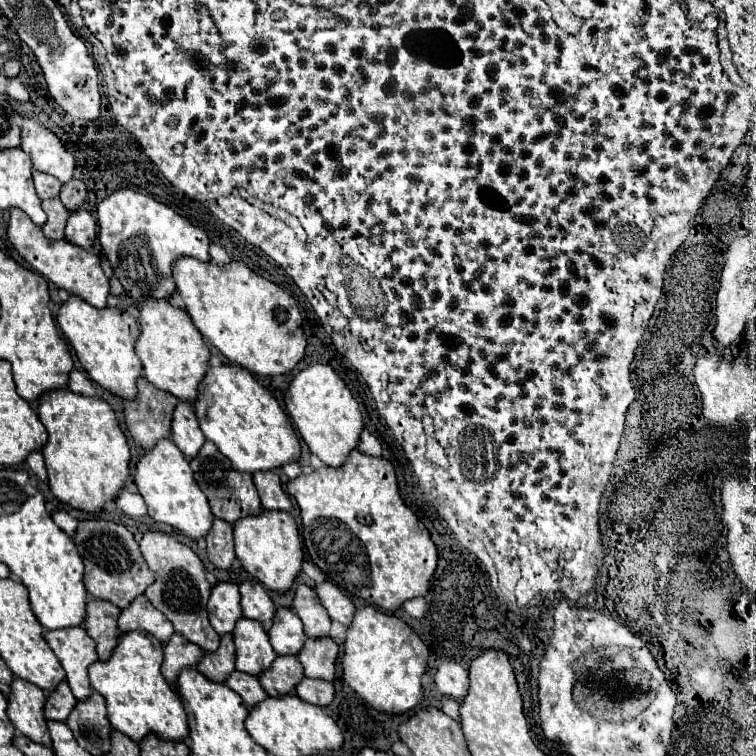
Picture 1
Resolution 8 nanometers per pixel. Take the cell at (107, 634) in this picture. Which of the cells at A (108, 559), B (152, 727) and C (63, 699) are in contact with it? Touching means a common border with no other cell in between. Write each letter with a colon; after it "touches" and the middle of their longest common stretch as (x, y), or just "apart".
A: touches (105, 600)
B: touches (112, 651)
C: apart

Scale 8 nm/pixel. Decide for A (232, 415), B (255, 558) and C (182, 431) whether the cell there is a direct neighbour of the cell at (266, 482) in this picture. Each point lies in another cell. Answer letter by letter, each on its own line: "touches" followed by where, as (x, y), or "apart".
A: touches (262, 471)
B: touches (275, 509)
C: apart

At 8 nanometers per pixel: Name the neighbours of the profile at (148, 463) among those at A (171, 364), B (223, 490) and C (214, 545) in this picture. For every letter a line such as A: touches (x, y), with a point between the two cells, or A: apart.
A: apart
B: touches (202, 490)
C: touches (210, 527)

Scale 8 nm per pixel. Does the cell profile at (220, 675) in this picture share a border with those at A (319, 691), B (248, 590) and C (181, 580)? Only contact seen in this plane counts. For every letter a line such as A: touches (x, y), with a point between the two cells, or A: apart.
A: apart
B: apart
C: touches (215, 648)

